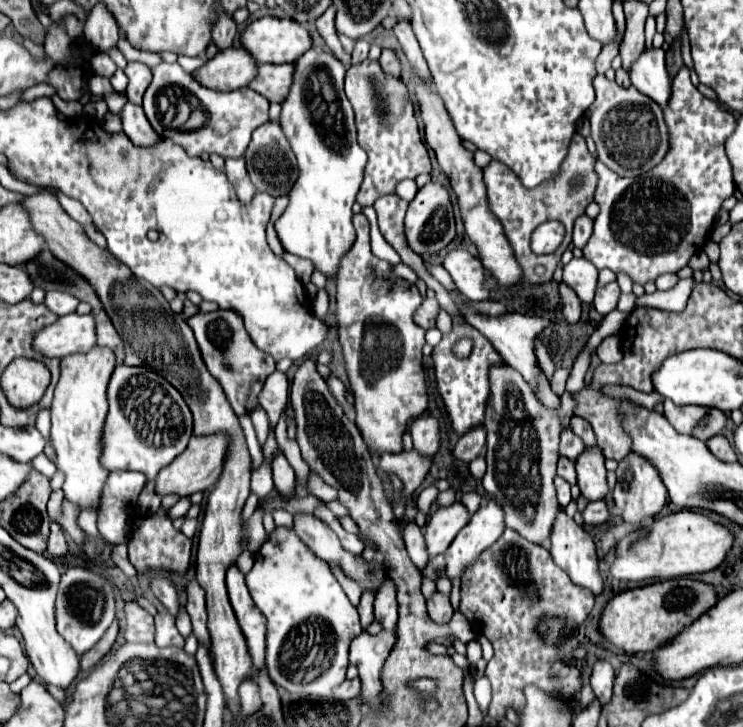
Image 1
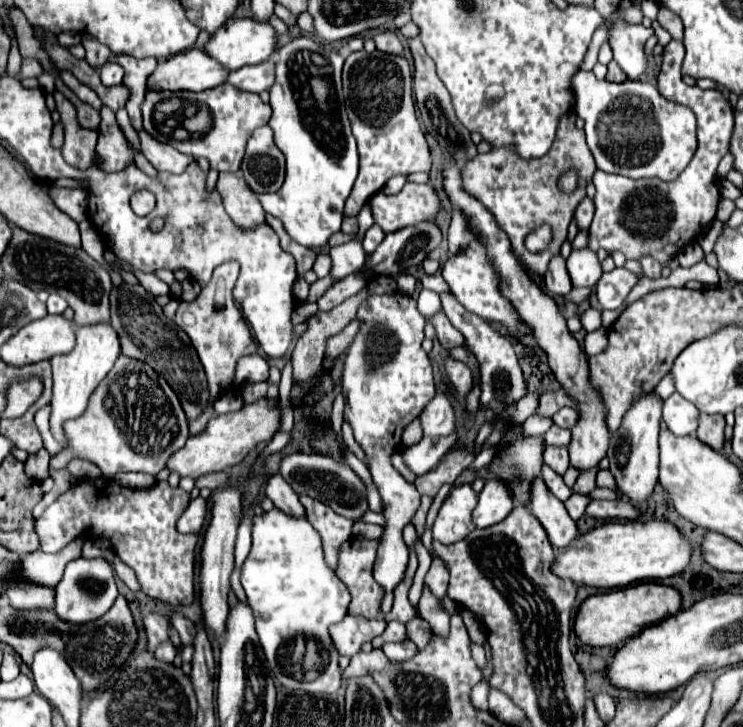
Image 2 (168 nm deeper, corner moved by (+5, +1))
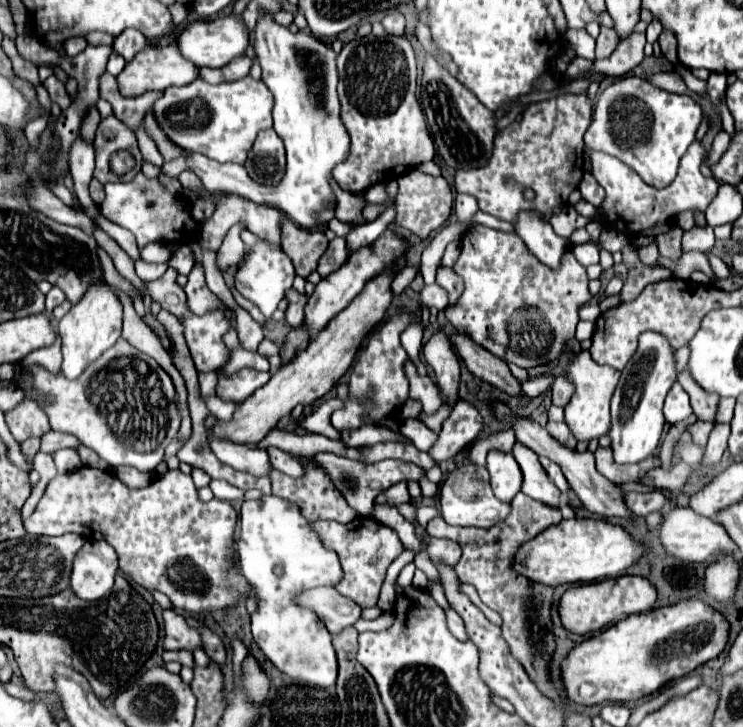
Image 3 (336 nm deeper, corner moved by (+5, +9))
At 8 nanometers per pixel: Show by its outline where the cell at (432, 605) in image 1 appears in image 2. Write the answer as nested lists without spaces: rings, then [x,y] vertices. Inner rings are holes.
[[[434,557],[434,559],[432,559],[430,571],[426,573],[424,583],[434,591],[436,597],[442,599],[442,597],[446,595],[446,587],[448,587],[448,569],[446,569],[446,563],[444,563],[440,557]]]

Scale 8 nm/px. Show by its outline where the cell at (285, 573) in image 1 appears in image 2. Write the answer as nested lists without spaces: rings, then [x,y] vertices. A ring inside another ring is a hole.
[[[276,507],[262,515],[254,515],[252,549],[242,565],[240,583],[246,591],[248,605],[252,607],[256,619],[256,633],[274,677],[282,685],[286,685],[284,677],[294,679],[294,683],[288,685],[306,693],[336,693],[342,685],[342,669],[338,665],[338,651],[330,639],[328,627],[332,623],[338,623],[348,613],[350,593],[346,585],[334,575],[334,571],[326,565],[322,539],[318,537],[318,531],[306,521],[306,517],[290,517]]]

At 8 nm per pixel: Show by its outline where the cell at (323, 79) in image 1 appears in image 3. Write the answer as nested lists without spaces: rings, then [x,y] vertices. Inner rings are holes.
[[[270,15],[260,17],[256,25],[254,49],[262,65],[262,81],[274,95],[274,131],[286,145],[284,179],[278,185],[256,185],[242,165],[216,163],[200,153],[164,161],[162,173],[178,177],[182,171],[194,171],[212,193],[238,193],[254,203],[274,205],[302,229],[322,227],[334,217],[336,209],[336,195],[330,185],[334,179],[332,171],[350,155],[350,135],[342,123],[336,93],[336,53],[326,41],[316,39],[308,31],[292,33],[288,27],[274,23]]]

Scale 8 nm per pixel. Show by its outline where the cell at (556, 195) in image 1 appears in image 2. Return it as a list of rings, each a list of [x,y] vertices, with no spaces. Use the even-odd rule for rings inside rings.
[[[572,113],[560,117],[554,145],[550,153],[546,153],[546,157],[522,161],[522,157],[518,157],[514,149],[492,149],[468,161],[466,167],[462,169],[464,191],[478,199],[494,215],[498,227],[508,235],[512,247],[526,261],[528,269],[538,275],[544,275],[550,257],[560,253],[560,245],[568,235],[568,225],[572,221],[574,209],[578,201],[582,201],[582,197],[586,195],[586,181],[596,171],[596,163],[586,145],[584,131],[576,127],[574,119],[576,117]],[[570,169],[578,171],[578,189],[572,193],[564,193],[558,189],[558,179]],[[540,225],[552,227],[552,241],[544,251],[530,253],[524,245],[524,239],[530,231],[534,231]]]

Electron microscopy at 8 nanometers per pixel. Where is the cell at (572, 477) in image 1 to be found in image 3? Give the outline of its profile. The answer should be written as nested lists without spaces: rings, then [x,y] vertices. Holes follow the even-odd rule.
[[[548,421],[546,429],[548,429],[548,433],[550,433],[558,443],[562,443],[564,447],[570,447],[570,449],[576,447],[574,435],[570,433],[570,429],[568,429],[566,423],[552,423],[552,421]]]

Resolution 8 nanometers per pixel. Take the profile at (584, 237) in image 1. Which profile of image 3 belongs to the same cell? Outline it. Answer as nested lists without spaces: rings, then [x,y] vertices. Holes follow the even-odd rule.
[[[584,173],[582,185],[580,185],[578,189],[580,189],[580,193],[582,193],[582,199],[584,199],[584,201],[592,203],[594,207],[600,207],[604,193],[602,193],[602,187],[598,185],[598,181],[594,181],[594,177],[592,177],[590,173]]]

